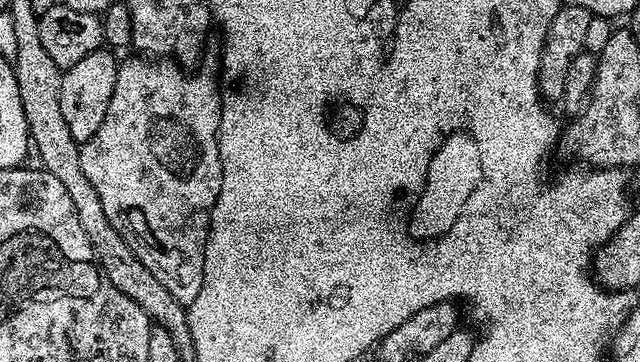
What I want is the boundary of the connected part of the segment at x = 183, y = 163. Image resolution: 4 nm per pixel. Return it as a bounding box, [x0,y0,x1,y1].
[80,54,222,305]

